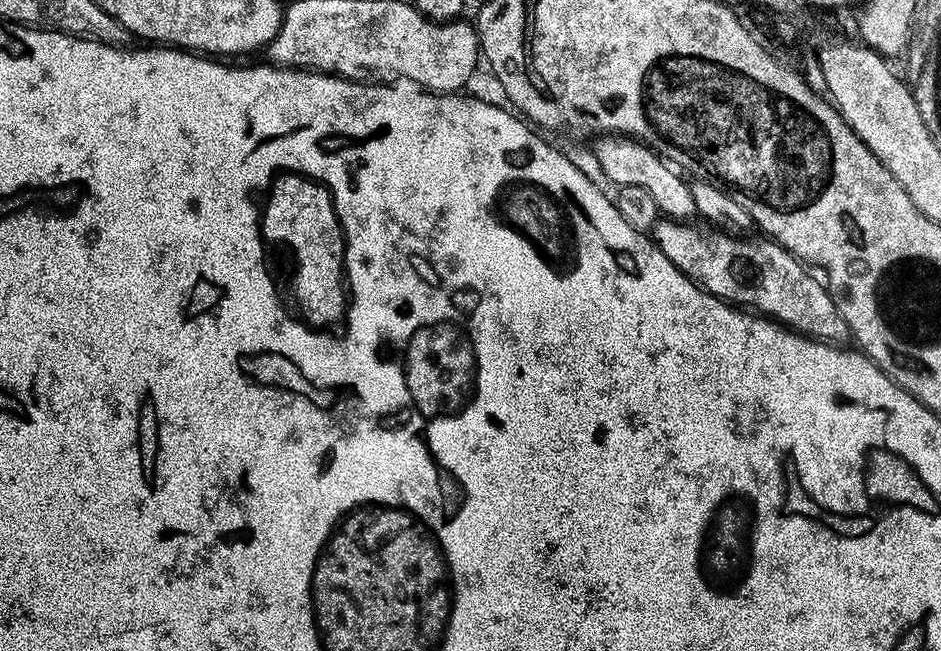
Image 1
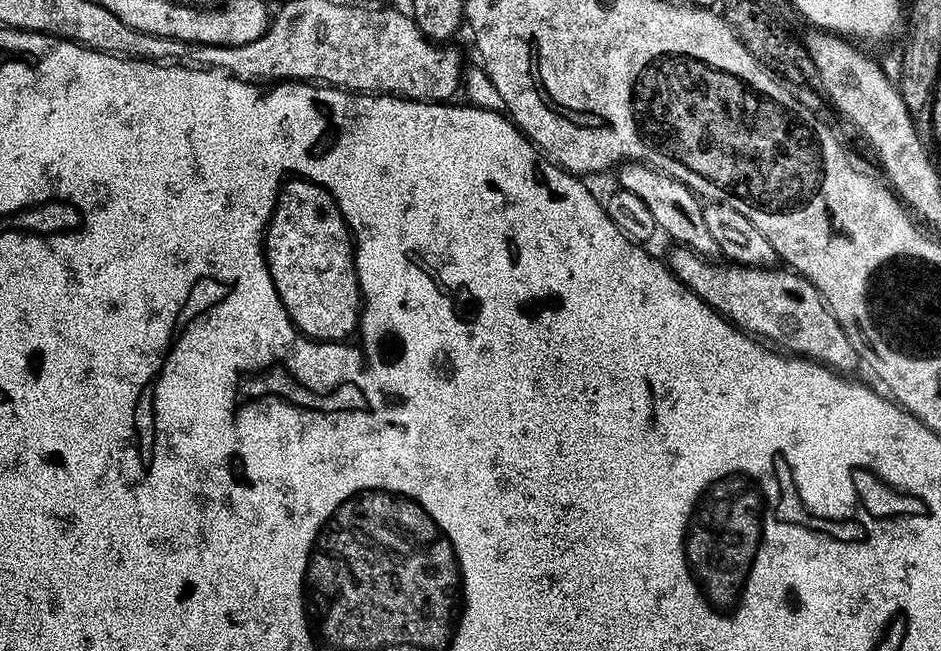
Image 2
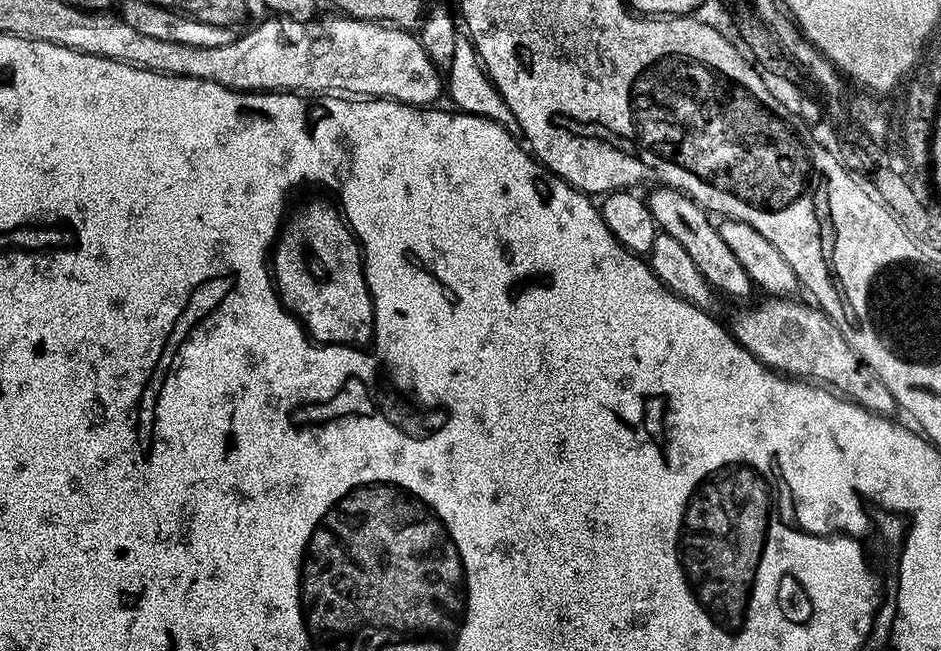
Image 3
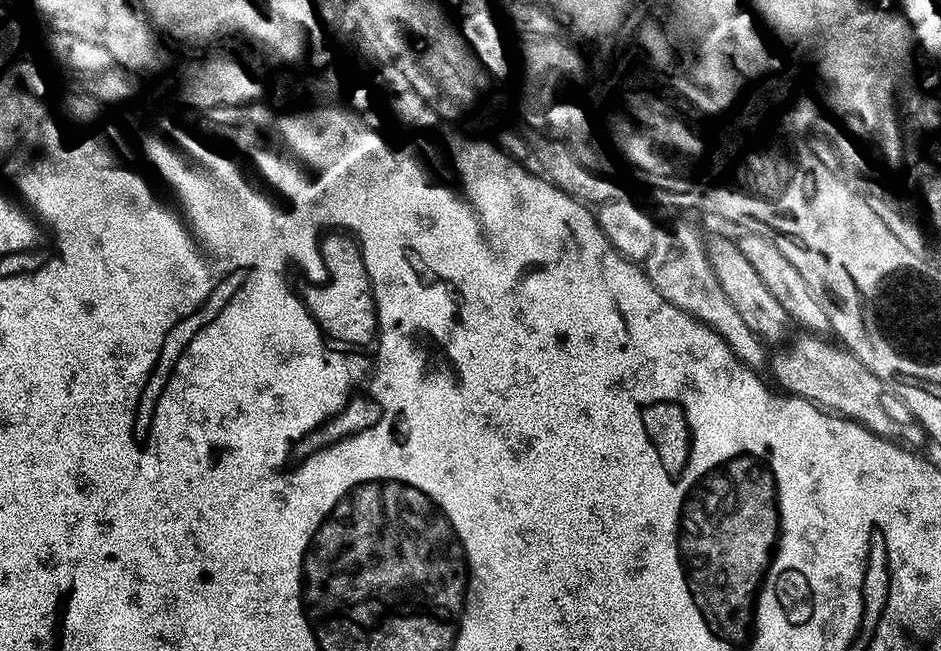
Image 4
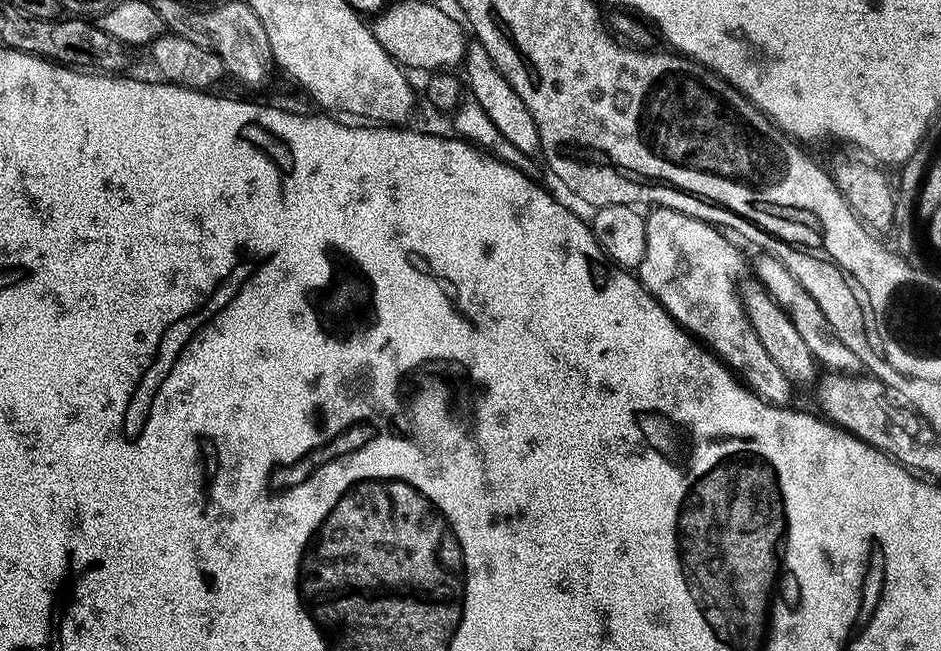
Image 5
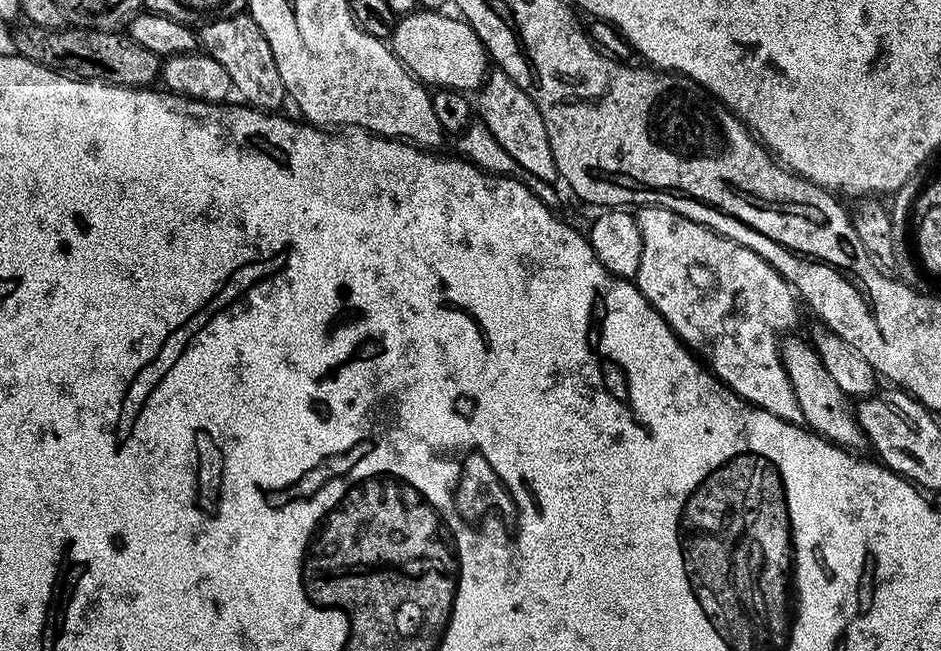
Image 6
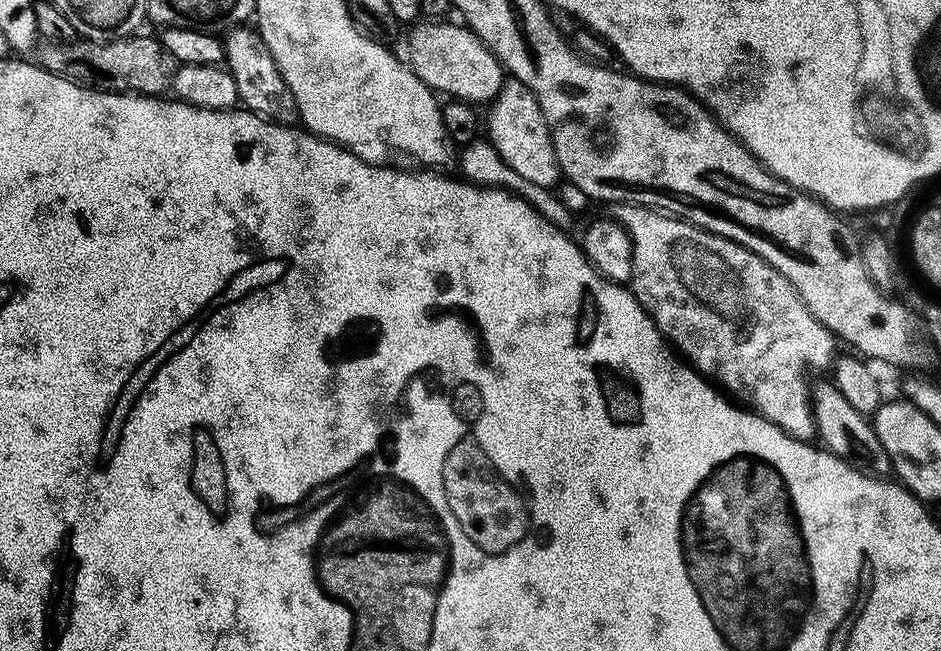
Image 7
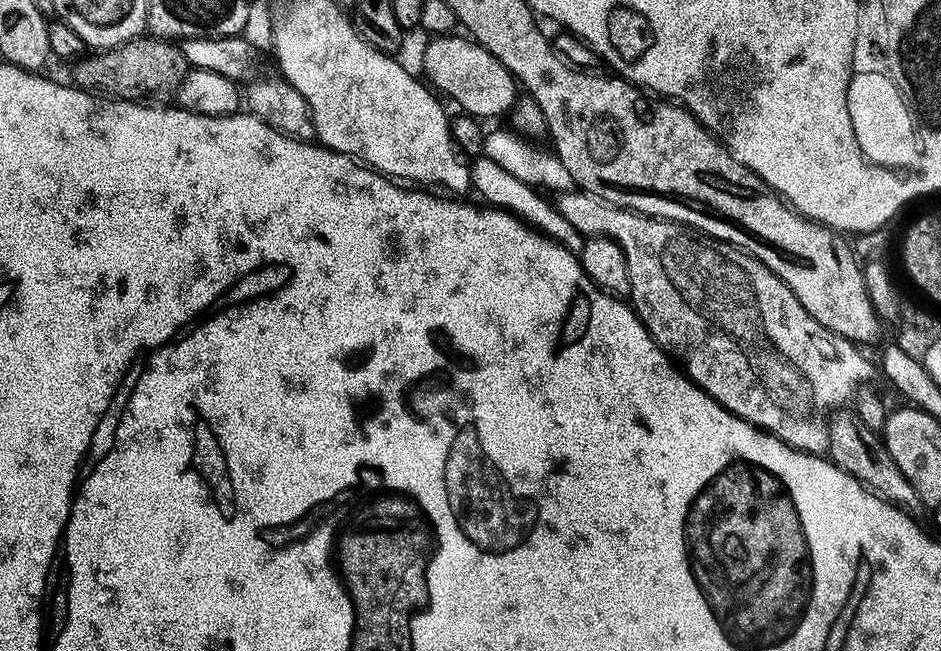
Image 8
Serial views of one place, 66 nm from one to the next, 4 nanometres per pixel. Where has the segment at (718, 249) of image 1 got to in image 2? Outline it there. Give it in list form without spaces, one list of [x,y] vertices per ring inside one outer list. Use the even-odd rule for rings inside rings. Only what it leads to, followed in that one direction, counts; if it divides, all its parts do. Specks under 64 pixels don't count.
[[[687,246],[673,249],[666,256],[673,276],[677,276],[718,315],[725,316],[742,331],[785,353],[827,364],[841,374],[851,373],[851,368],[858,364],[856,351],[846,330],[842,330],[838,318],[834,318],[818,289],[799,272],[784,266],[756,267],[731,262],[715,264],[715,259],[701,256]]]

